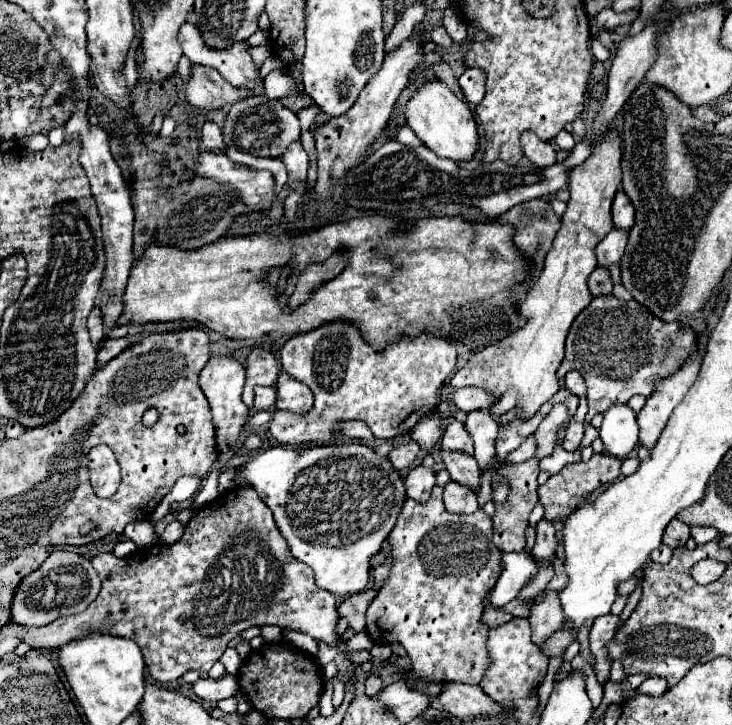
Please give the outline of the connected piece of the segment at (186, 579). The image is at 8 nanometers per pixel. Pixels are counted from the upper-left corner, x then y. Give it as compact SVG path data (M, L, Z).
M249 486L233 488L227 494L221 494L215 504L197 510L185 526L183 538L171 546L153 544L137 550L131 558L115 558L113 554L103 552L91 562L103 580L97 600L73 618L65 616L43 628L27 628L27 644L35 648L59 648L89 632L131 638L141 648L151 678L157 682L173 682L189 670L209 672L225 652L227 642L251 626L277 624L281 628L305 632L315 640L325 640L327 644L341 642L333 632L339 620L335 598L315 584L307 564L291 556L285 538L275 526L271 510Z

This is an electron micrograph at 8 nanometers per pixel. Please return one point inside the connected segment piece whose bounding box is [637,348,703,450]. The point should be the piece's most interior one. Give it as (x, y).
(670, 391)

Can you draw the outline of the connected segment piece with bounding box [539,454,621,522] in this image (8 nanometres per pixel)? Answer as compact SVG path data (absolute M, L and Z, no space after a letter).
M593 454L589 462L579 462L579 464L571 464L565 466L559 474L553 474L543 486L539 486L539 500L545 506L545 518L549 522L563 522L563 518L567 518L567 514L571 514L571 510L575 510L583 498L587 498L595 488L617 480L621 476L621 460L613 458L611 454L603 456L603 454Z

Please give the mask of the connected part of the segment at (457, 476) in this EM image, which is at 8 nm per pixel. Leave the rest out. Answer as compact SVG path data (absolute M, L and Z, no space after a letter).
M439 450L439 454L443 458L447 472L451 474L451 480L465 484L465 486L471 486L477 492L477 486L481 482L481 470L479 470L475 458L469 454L463 454L459 450L455 450L455 452Z

